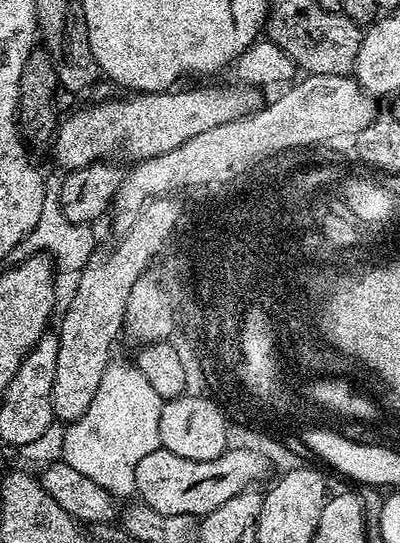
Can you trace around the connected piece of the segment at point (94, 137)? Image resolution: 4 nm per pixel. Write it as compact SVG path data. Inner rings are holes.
M226 84L205 90L179 90L174 92L160 92L157 94L140 94L127 98L115 98L112 102L99 102L96 106L87 106L84 110L76 109L68 113L67 118L58 123L53 139L55 162L64 166L64 171L80 170L86 166L93 166L100 160L111 160L114 154L128 154L132 160L142 160L159 157L186 141L193 139L201 132L209 132L209 128L217 128L226 122L238 118L245 118L262 110L265 105L264 92L260 87L250 84Z

